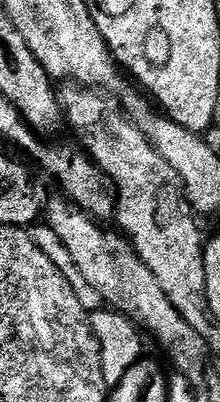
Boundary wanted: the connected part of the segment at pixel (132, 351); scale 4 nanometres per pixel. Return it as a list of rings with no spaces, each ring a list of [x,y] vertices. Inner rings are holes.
[[[39,224],[32,229],[33,241],[40,247],[47,258],[58,266],[59,270],[71,282],[72,289],[75,290],[75,296],[82,302],[86,312],[92,314],[89,318],[89,325],[93,327],[93,333],[97,335],[97,341],[101,347],[101,361],[103,362],[103,378],[110,386],[116,386],[127,374],[127,370],[131,370],[131,366],[135,366],[142,359],[141,353],[141,336],[138,325],[134,324],[128,316],[122,316],[116,310],[105,310],[109,312],[95,312],[100,307],[104,307],[104,300],[97,289],[89,283],[87,278],[79,271],[79,266],[72,261],[71,254],[68,253],[67,246],[59,239],[59,234],[48,224]]]

